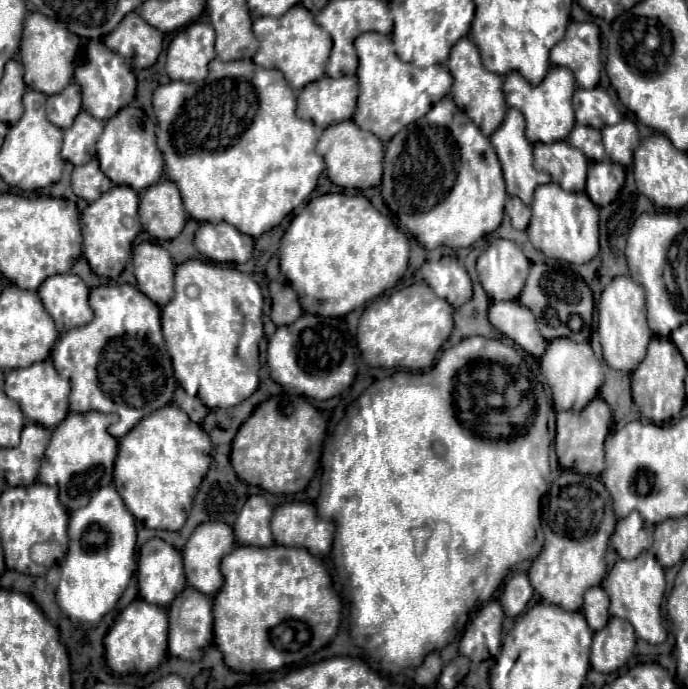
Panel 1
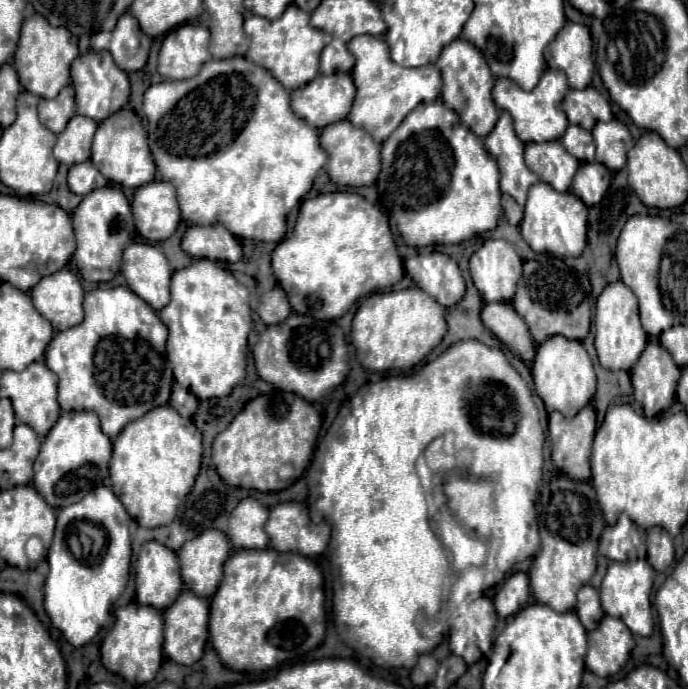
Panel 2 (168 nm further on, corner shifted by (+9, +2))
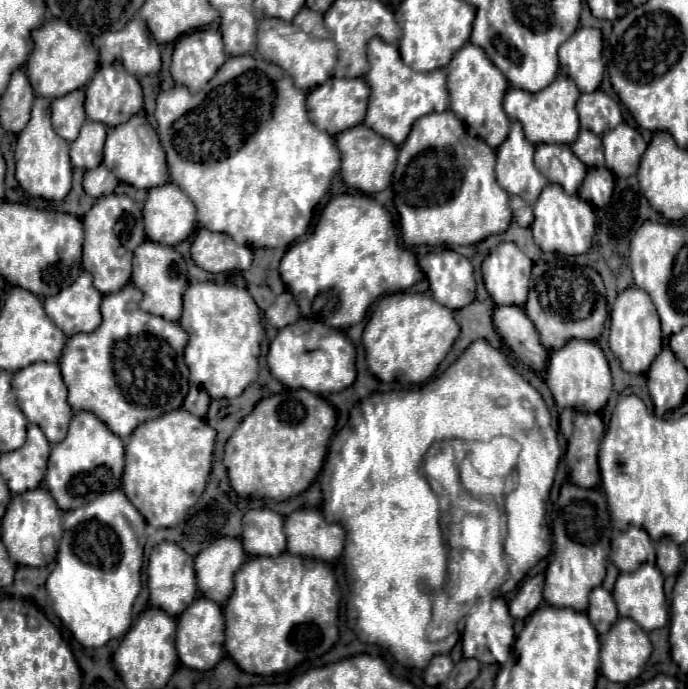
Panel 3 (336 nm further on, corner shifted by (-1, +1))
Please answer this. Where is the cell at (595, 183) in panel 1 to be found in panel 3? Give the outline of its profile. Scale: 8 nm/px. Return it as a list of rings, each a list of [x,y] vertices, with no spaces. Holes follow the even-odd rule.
[[[590,168],[578,196],[596,208],[604,208],[614,192],[614,174],[608,168]]]

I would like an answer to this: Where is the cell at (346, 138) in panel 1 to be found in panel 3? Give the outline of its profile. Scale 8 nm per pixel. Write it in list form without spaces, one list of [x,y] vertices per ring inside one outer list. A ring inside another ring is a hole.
[[[356,124],[356,128],[348,128],[348,132],[340,132],[340,136],[336,136],[336,146],[342,154],[340,174],[348,186],[364,194],[374,194],[388,188],[392,172],[396,168],[396,156],[398,156],[396,144],[392,144],[378,132],[372,132],[372,128],[368,128],[366,124]]]

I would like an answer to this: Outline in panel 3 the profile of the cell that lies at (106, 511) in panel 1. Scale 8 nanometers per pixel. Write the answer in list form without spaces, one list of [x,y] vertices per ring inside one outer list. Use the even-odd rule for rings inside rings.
[[[122,490],[104,492],[86,504],[84,508],[76,508],[66,514],[64,518],[64,536],[58,548],[56,568],[46,580],[46,592],[52,600],[52,608],[56,616],[64,622],[66,628],[74,634],[74,638],[88,648],[100,648],[112,638],[124,636],[124,632],[132,624],[132,604],[142,588],[140,570],[142,570],[142,556],[144,556],[144,528],[146,522],[142,514],[130,504]]]

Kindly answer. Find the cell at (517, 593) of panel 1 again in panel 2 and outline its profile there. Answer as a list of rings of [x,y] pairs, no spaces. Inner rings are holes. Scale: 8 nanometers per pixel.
[[[512,573],[502,589],[494,597],[494,607],[498,611],[498,617],[508,617],[516,613],[528,599],[530,587],[528,587],[528,575],[526,573]]]

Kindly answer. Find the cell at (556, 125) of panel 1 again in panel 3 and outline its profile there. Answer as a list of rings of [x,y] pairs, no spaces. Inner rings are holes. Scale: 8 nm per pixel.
[[[558,76],[550,86],[540,92],[524,92],[520,88],[510,88],[504,98],[504,110],[512,120],[522,122],[524,136],[532,144],[572,144],[578,136],[578,114],[576,100],[580,98],[580,90],[574,80],[568,76]]]

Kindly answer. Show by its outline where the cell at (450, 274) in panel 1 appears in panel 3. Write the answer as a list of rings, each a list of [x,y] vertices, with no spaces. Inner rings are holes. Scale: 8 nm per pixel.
[[[446,248],[442,252],[428,252],[418,258],[418,264],[430,282],[430,292],[436,302],[458,310],[476,298],[472,264],[466,256]]]

